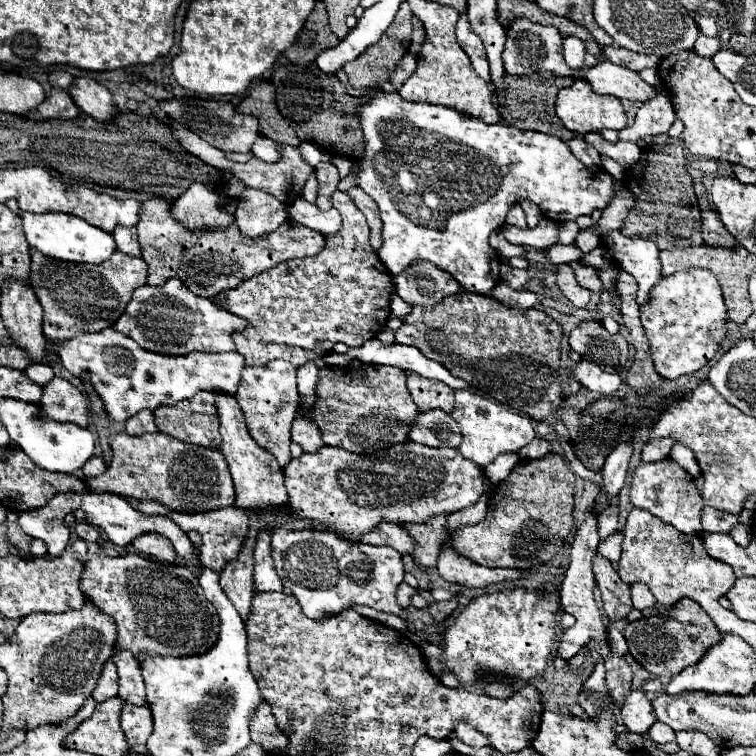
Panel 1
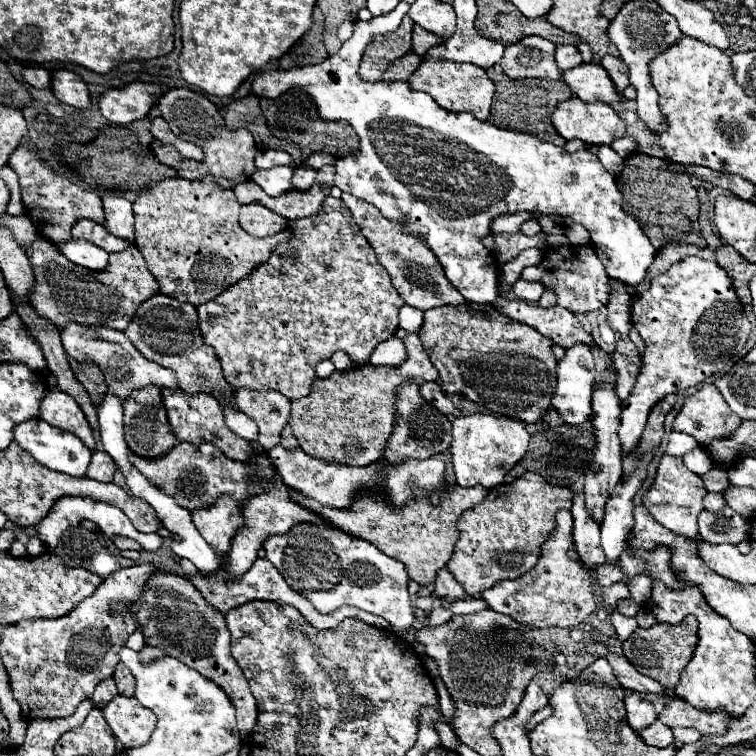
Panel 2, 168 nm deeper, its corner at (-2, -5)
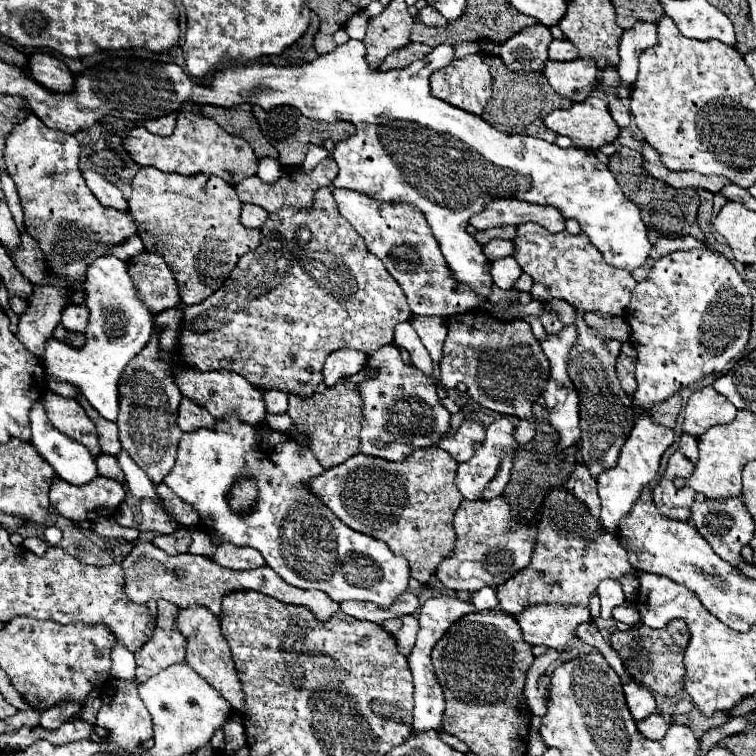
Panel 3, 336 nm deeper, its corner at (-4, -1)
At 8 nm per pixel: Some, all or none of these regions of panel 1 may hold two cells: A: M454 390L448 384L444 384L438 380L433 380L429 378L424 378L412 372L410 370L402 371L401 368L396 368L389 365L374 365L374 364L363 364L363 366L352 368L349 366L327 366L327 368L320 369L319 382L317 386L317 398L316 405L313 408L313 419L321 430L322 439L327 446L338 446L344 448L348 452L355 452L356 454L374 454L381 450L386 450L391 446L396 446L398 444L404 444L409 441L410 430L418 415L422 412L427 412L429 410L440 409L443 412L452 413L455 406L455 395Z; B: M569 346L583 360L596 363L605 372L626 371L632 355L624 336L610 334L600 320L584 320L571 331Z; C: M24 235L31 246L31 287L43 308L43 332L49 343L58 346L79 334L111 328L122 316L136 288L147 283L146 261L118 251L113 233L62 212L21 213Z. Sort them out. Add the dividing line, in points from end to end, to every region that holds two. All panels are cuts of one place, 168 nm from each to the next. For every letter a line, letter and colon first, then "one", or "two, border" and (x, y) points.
A: two, border (405, 371), (406, 389), (420, 413)
B: one
C: two, border (31, 249), (37, 249), (55, 259), (93, 264), (104, 262), (117, 249)

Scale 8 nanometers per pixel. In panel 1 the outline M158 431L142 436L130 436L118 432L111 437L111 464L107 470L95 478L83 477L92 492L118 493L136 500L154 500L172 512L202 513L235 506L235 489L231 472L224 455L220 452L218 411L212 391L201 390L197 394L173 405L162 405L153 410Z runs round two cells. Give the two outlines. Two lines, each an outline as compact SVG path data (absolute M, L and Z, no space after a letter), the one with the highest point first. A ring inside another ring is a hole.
M201 390L176 404L159 406L153 410L153 415L158 431L170 434L180 442L213 449L219 449L221 446L218 411L212 391Z
M118 432L111 437L111 464L95 478L83 477L92 492L118 493L136 500L154 500L172 512L202 513L235 506L231 472L220 449L180 442L164 432L130 436Z

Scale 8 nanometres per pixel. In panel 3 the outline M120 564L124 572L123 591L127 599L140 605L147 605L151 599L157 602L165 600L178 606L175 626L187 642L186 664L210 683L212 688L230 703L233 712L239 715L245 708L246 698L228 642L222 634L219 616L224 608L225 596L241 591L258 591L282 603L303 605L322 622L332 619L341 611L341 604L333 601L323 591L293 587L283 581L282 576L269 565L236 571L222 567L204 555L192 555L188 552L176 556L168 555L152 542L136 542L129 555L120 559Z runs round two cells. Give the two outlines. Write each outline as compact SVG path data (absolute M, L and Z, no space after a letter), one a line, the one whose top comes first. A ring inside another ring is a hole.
M136 542L129 555L120 559L120 564L124 572L123 591L125 591L126 598L140 605L147 605L146 603L151 599L157 602L165 600L177 605L178 608L201 604L210 609L214 615L220 616L224 608L225 596L228 596L229 593L258 591L282 603L303 605L314 614L314 617L318 618L318 621L322 622L332 619L338 611L341 611L341 604L333 601L323 591L293 587L283 581L282 576L269 565L236 571L222 567L212 561L212 558L204 557L204 555L192 555L188 552L176 556L168 555L152 542Z
M197 604L188 607L178 608L175 616L175 626L180 634L186 639L185 662L194 671L199 673L212 688L233 708L235 714L241 714L246 705L246 698L243 692L242 680L238 678L233 657L226 638L222 634L219 616L214 615L205 605Z

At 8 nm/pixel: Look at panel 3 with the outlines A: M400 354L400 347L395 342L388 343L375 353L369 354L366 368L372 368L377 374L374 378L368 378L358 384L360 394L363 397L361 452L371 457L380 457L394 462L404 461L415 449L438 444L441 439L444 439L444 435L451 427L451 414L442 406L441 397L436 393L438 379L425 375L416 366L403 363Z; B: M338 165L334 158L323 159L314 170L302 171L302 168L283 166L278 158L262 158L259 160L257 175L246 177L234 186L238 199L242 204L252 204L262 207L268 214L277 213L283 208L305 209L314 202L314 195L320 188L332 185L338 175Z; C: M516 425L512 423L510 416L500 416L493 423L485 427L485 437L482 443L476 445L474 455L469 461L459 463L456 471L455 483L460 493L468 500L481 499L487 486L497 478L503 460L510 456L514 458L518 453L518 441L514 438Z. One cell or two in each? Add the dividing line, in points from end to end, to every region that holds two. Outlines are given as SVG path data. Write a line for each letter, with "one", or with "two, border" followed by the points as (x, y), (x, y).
A: one
B: two, border (283, 166), (280, 175), (272, 183), (256, 176)
C: one

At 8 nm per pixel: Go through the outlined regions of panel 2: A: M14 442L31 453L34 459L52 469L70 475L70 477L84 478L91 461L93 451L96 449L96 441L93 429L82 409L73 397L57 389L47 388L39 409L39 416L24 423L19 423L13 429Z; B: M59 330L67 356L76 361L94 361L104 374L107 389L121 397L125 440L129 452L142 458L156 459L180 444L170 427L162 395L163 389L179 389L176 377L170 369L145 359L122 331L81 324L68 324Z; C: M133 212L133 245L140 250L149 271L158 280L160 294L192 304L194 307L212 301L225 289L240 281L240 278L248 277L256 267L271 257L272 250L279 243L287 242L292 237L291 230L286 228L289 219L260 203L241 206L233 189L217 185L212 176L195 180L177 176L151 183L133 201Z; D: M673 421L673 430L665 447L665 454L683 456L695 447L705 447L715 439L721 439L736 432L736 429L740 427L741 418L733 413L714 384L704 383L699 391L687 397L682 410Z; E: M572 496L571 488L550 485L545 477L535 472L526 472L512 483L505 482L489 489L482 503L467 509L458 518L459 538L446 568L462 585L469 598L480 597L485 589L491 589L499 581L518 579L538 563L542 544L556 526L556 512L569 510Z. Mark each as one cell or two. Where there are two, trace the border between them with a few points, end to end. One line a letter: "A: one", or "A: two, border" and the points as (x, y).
A: two, border (38, 418), (71, 432), (92, 451)
B: two, border (162, 390), (155, 385), (144, 385), (136, 388), (123, 401)
C: two, border (241, 206), (238, 223), (248, 233), (258, 237), (269, 237), (280, 230), (286, 230)
D: two, border (672, 430), (686, 432), (699, 445)
E: one

